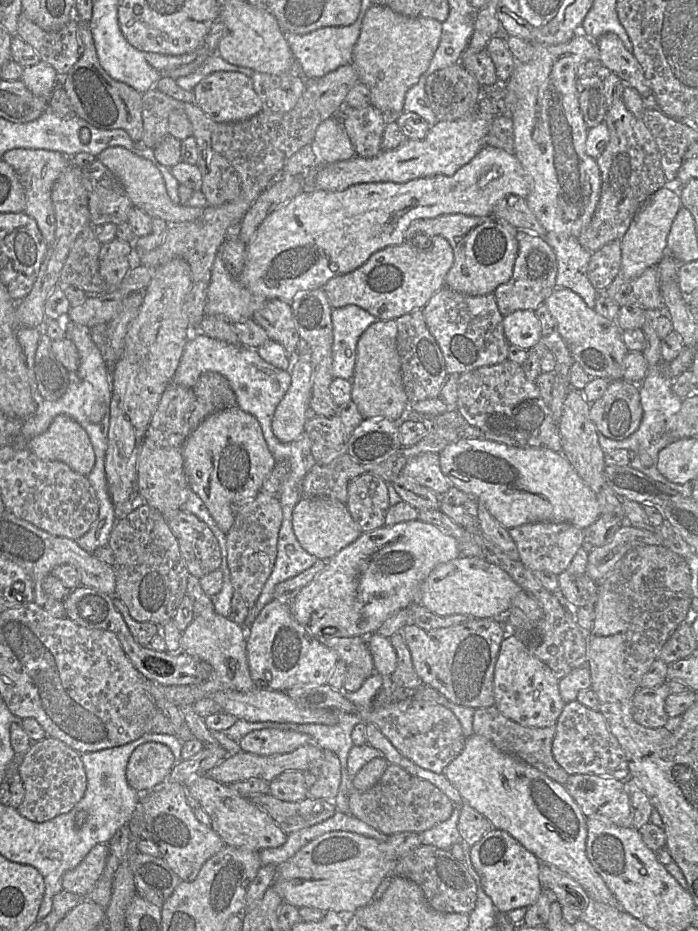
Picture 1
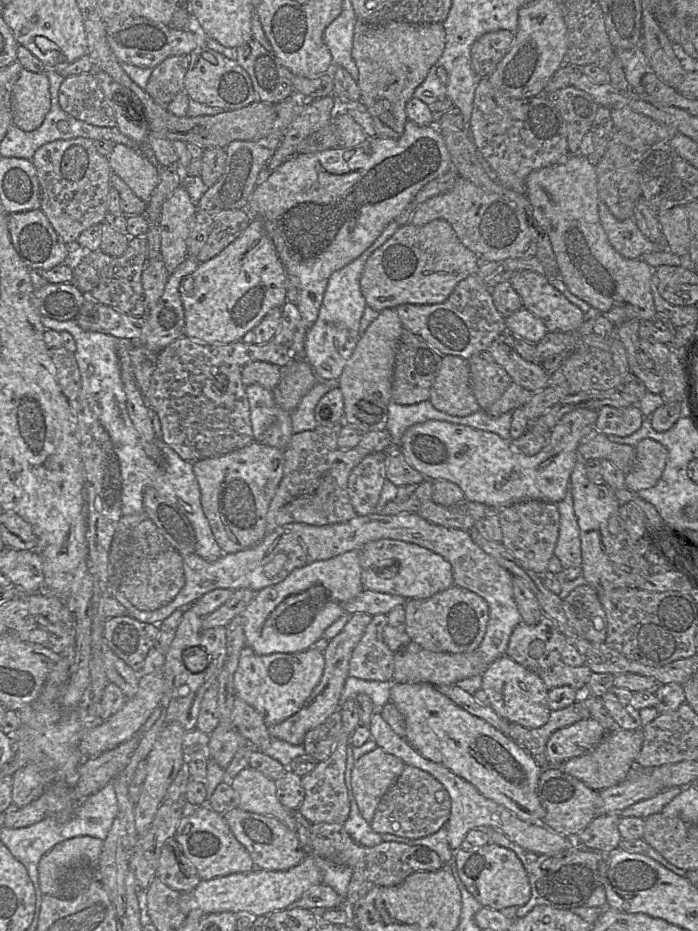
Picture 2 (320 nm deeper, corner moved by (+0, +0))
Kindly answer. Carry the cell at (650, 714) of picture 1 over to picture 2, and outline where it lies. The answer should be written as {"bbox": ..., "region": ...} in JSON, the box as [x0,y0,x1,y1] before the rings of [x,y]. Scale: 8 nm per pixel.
{"bbox":[602,687,643,731],"region":[[[612,687],[602,697],[606,710],[615,721],[616,728],[635,731],[643,727],[639,711],[631,705],[633,692]]]}

